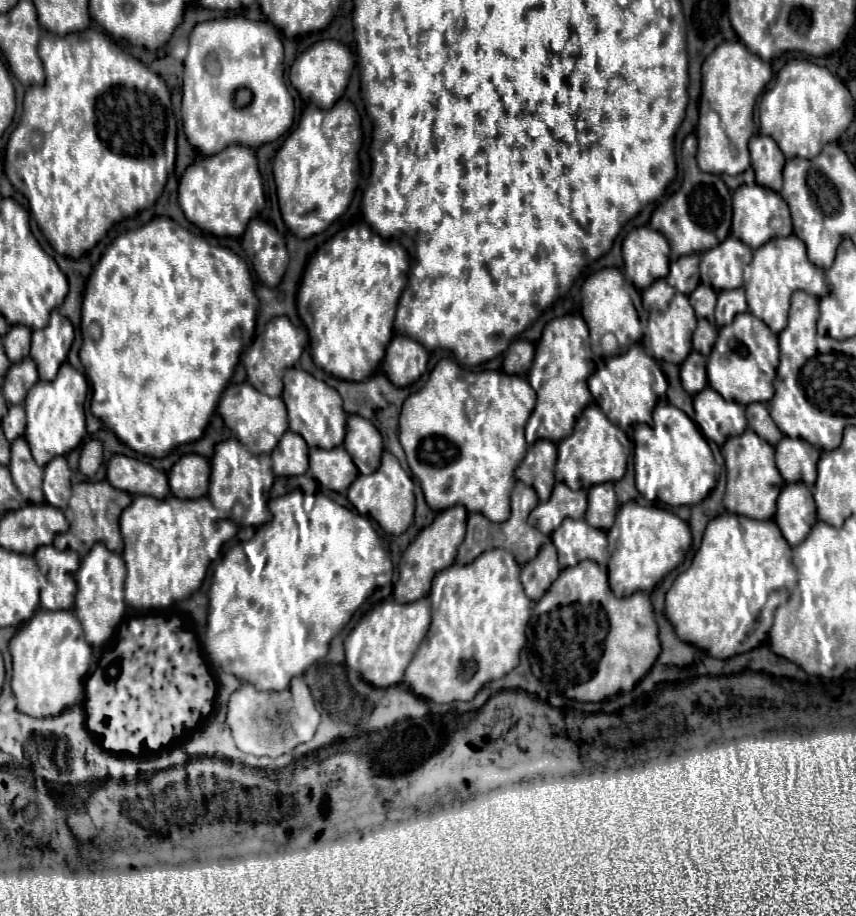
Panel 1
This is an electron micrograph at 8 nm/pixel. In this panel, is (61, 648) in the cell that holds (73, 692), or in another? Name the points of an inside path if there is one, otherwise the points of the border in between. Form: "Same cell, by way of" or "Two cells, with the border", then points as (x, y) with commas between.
Same cell, by way of (62, 672)

